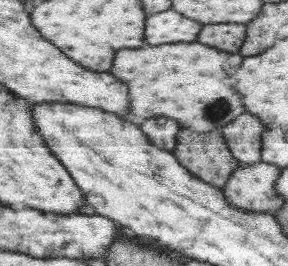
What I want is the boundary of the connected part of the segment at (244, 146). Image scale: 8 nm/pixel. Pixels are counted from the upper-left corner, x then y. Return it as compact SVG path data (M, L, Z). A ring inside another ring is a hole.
M248 112L224 129L228 147L242 166L258 164L263 160L264 130L267 131L268 126Z

